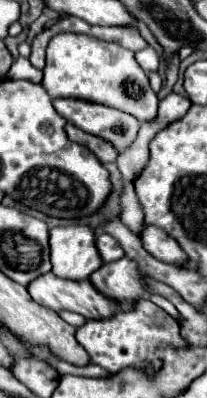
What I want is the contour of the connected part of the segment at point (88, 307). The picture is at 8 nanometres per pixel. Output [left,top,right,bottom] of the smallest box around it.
[28,273,132,319]

